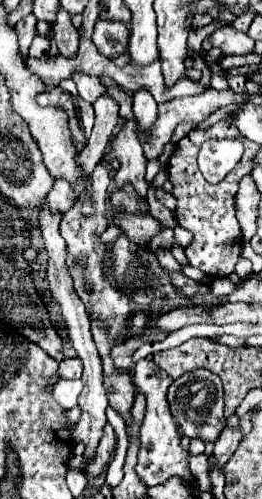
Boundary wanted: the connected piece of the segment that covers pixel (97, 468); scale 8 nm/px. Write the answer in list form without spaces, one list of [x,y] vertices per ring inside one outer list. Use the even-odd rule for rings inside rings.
[[[107,423],[107,425],[105,425],[105,431],[103,431],[103,439],[101,439],[101,443],[99,443],[99,447],[97,447],[97,455],[95,455],[93,463],[91,463],[91,467],[87,469],[89,483],[91,483],[99,473],[105,471],[107,463],[109,463],[111,457],[113,457],[115,445],[117,445],[117,441],[115,441],[115,431],[113,431],[113,427]]]

